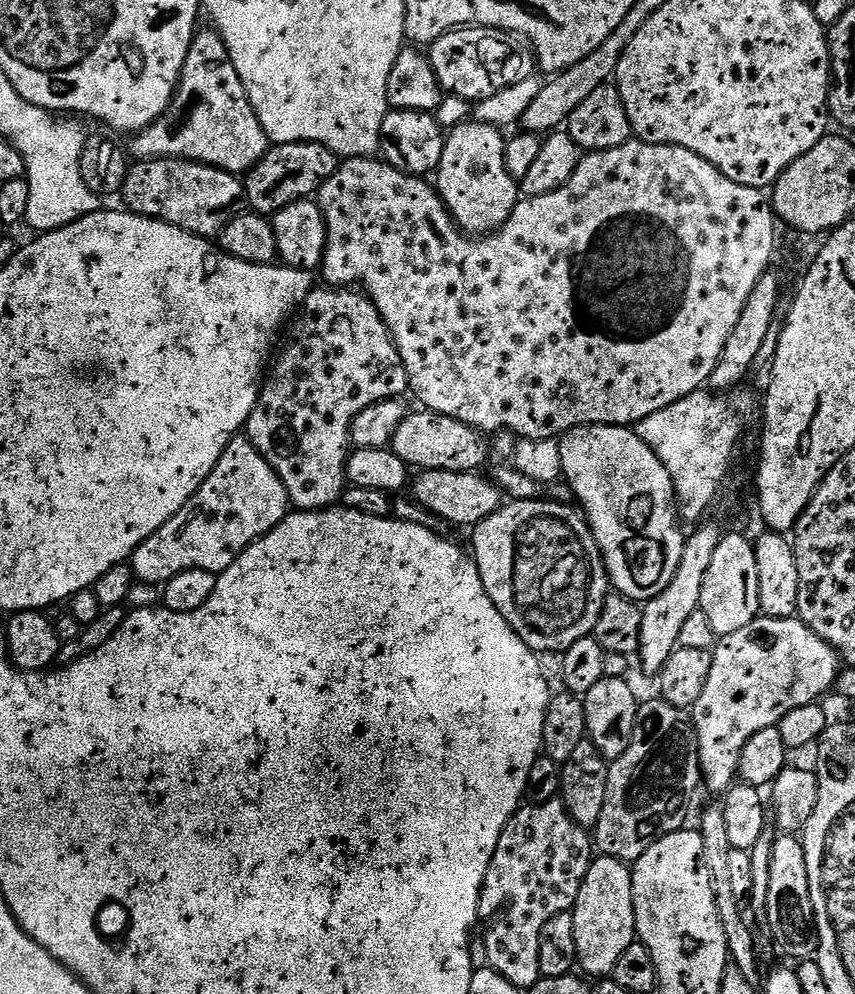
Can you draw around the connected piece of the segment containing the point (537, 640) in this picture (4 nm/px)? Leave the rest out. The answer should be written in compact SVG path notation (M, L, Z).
M537 498L532 500L512 500L505 503L494 514L490 514L490 518L481 520L475 525L472 536L472 548L476 551L474 555L474 566L480 571L480 582L483 591L487 592L489 600L494 602L498 615L504 619L505 624L511 626L513 632L520 635L520 640L526 642L526 646L533 653L540 652L557 652L563 654L568 651L570 646L574 646L574 642L578 642L582 638L592 636L596 630L596 623L604 609L604 602L610 595L610 581L607 572L604 571L604 558L600 551L600 547L596 545L596 538L592 534L591 528L588 527L587 519L579 511L576 512L564 502L557 502L555 499Z

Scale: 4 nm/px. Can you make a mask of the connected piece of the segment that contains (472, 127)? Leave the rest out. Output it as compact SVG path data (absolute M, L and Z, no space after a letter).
M469 122L455 129L447 137L444 159L441 160L434 176L434 187L444 201L444 206L448 209L456 227L472 238L480 238L499 230L510 218L518 203L517 181L513 180L504 168L506 140L505 137L500 137L500 132L499 127L483 122Z

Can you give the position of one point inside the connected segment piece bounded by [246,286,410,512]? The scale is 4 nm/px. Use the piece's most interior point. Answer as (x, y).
(341, 358)

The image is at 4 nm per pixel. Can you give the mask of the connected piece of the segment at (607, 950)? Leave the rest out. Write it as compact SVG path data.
M597 855L582 882L582 890L578 890L576 907L572 909L571 913L574 918L574 942L579 967L581 969L584 967L590 975L596 976L595 978L607 977L614 970L614 966L618 966L618 958L622 958L625 950L638 940L631 867L623 860Z

